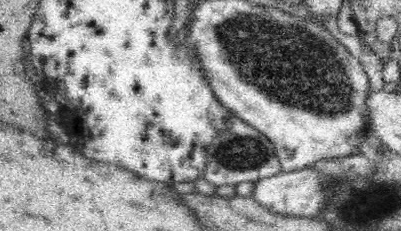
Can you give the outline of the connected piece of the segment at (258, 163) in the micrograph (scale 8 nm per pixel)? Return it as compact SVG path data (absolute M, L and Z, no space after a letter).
M234 115L228 131L223 132L213 141L208 149L209 163L206 164L205 179L219 187L221 185L236 186L248 181L256 182L278 175L281 163L274 145L254 126Z

